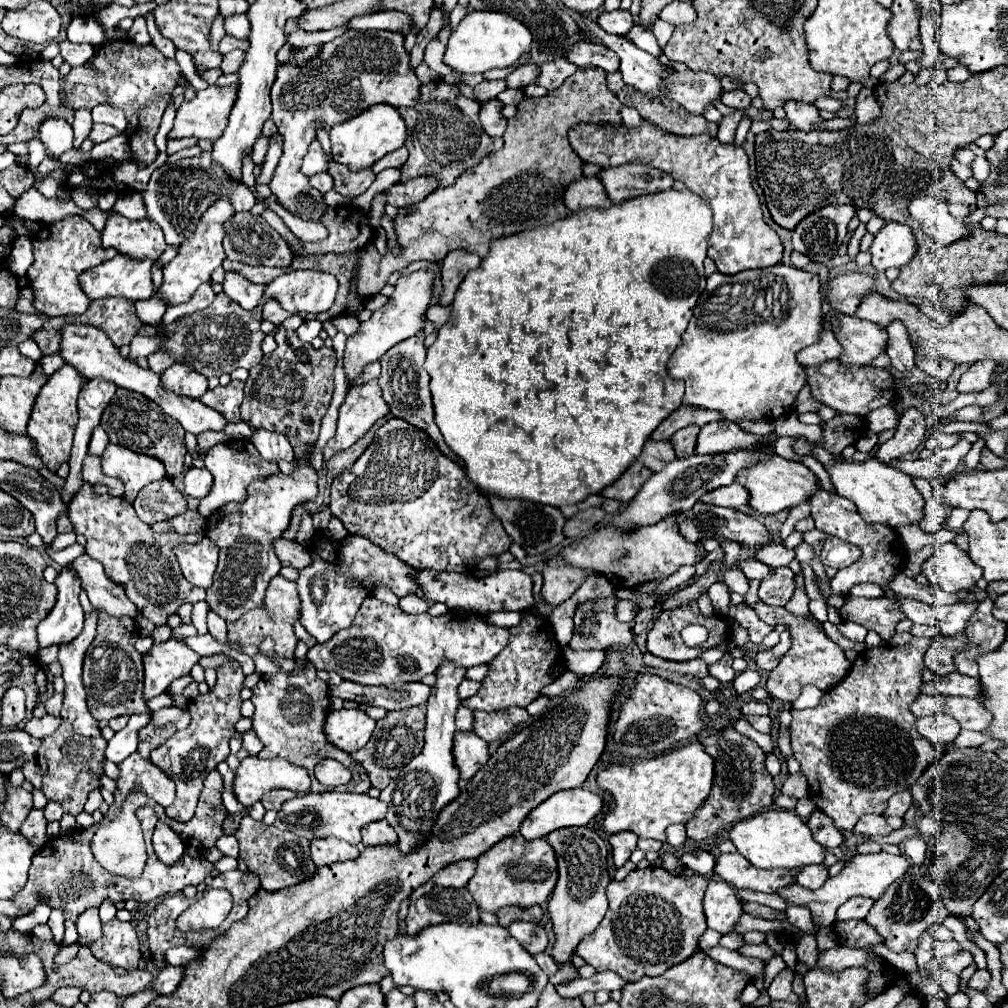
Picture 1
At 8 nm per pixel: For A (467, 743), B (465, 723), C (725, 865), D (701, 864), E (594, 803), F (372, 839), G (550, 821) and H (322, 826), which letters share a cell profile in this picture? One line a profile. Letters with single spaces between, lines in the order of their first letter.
A
B
C
D
E G
F
H

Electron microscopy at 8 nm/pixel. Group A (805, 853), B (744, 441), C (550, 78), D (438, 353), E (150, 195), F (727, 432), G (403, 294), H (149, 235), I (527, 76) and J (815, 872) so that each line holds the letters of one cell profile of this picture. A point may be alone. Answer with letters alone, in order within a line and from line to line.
A
B F
C
D
E
G
H
I
J

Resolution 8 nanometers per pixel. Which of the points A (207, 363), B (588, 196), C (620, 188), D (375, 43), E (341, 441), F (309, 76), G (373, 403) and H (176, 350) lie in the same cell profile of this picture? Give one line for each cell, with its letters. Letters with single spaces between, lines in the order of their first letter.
A H
B
C
D F
E G

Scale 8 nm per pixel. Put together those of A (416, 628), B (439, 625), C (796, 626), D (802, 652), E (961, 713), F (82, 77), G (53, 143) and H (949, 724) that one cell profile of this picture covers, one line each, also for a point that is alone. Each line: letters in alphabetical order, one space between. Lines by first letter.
A B
C D
E
F
G
H

